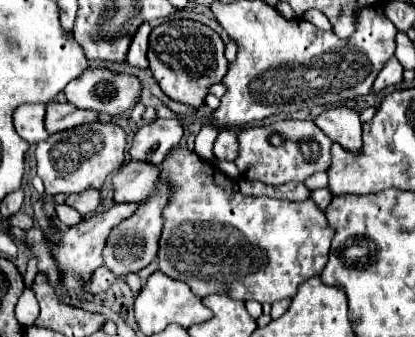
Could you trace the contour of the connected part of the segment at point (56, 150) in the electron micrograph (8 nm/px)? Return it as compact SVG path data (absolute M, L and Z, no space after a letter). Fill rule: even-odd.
M110 122L82 124L78 128L70 128L66 132L58 132L48 136L48 140L38 142L36 146L36 162L38 176L44 180L46 194L82 194L88 188L100 190L104 180L122 168L126 150L126 132Z

